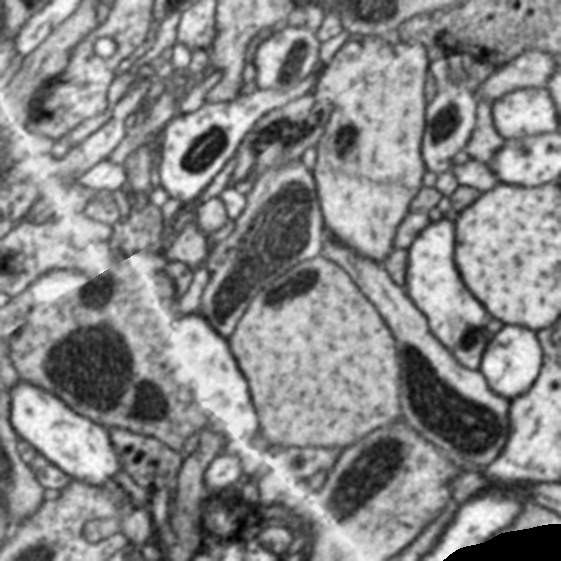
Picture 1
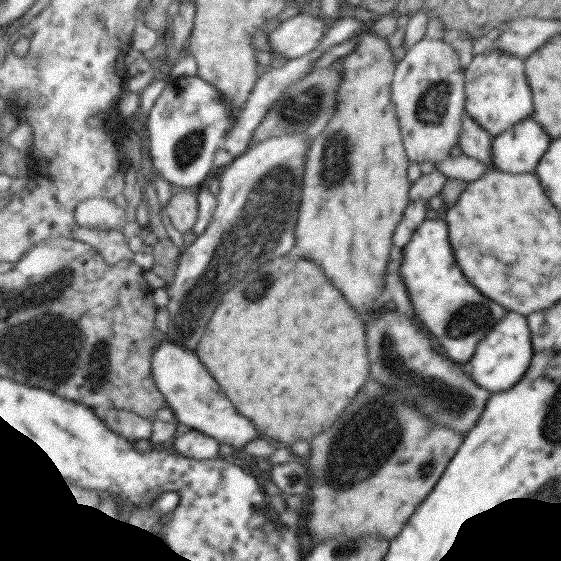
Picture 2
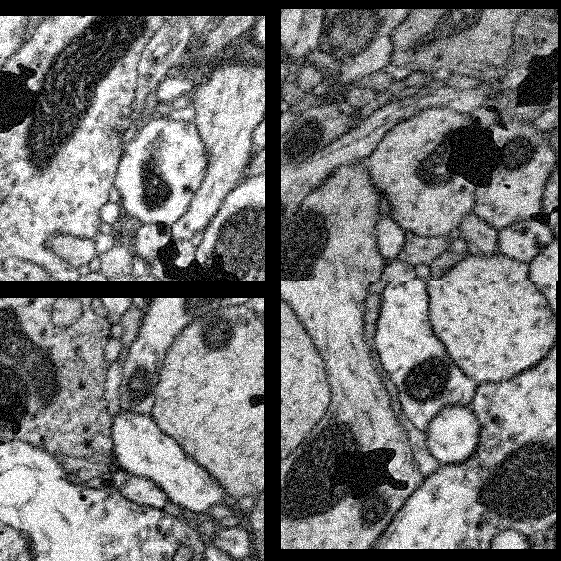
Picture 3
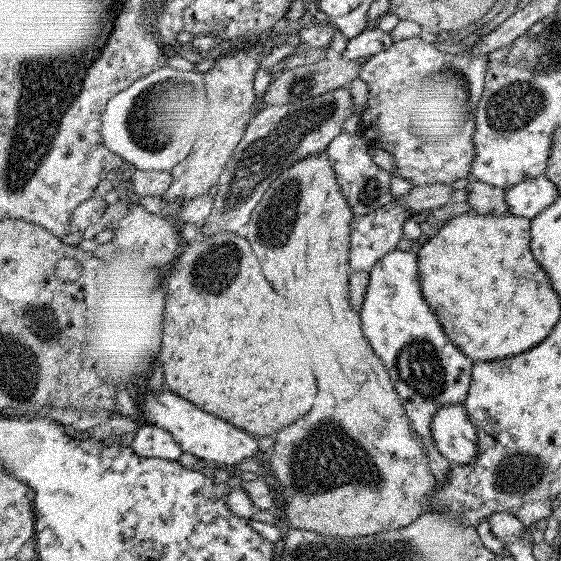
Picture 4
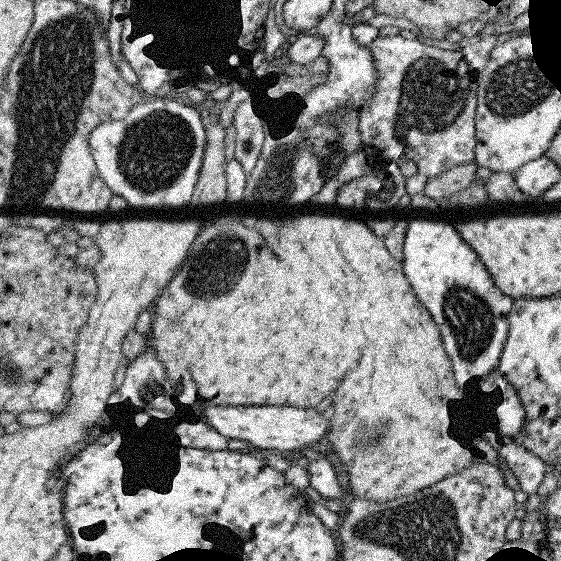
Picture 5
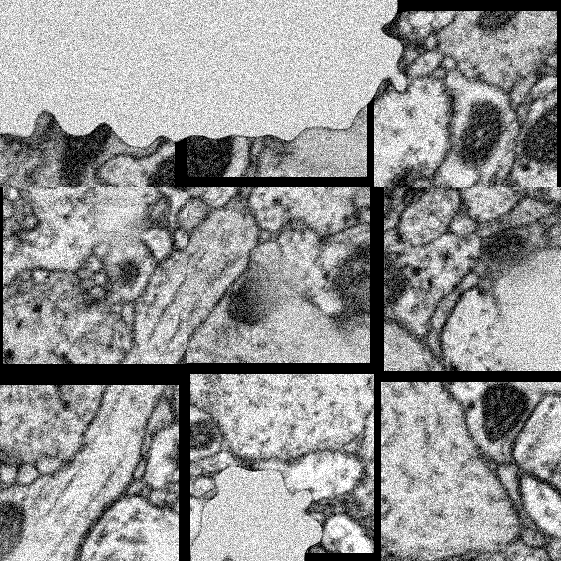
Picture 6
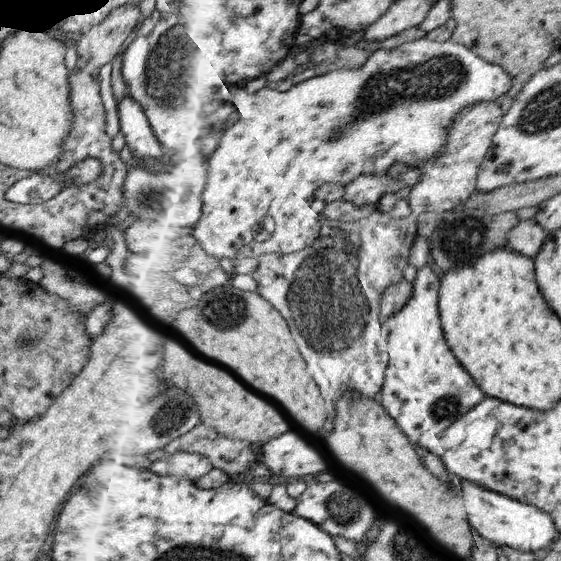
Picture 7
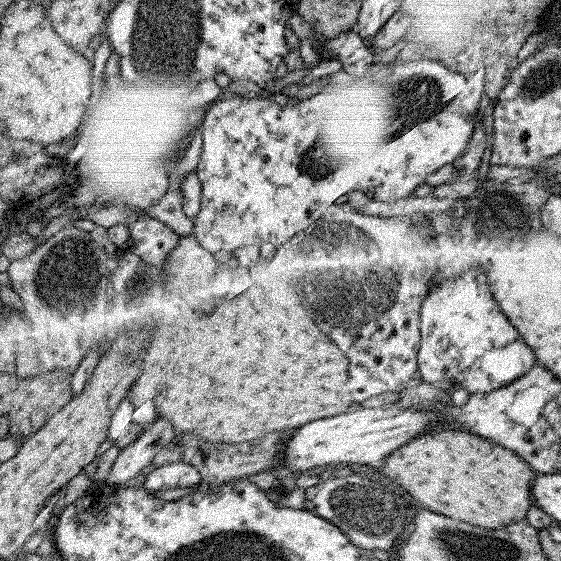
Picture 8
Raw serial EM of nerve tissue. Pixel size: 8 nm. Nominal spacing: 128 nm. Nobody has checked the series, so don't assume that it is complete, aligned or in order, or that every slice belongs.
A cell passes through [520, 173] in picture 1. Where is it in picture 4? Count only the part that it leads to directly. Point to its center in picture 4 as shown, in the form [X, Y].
[529, 199]

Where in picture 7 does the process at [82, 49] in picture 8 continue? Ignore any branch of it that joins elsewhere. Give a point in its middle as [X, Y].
[102, 44]

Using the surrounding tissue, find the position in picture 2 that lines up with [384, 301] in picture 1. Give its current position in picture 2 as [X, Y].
[364, 294]

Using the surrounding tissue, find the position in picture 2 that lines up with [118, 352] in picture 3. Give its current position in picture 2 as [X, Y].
[156, 311]

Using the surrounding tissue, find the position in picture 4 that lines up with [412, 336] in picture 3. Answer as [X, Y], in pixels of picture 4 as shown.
[396, 314]

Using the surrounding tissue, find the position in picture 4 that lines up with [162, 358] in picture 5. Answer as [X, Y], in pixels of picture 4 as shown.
[159, 348]

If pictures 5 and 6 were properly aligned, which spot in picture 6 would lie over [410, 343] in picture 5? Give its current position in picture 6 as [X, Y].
[427, 428]

